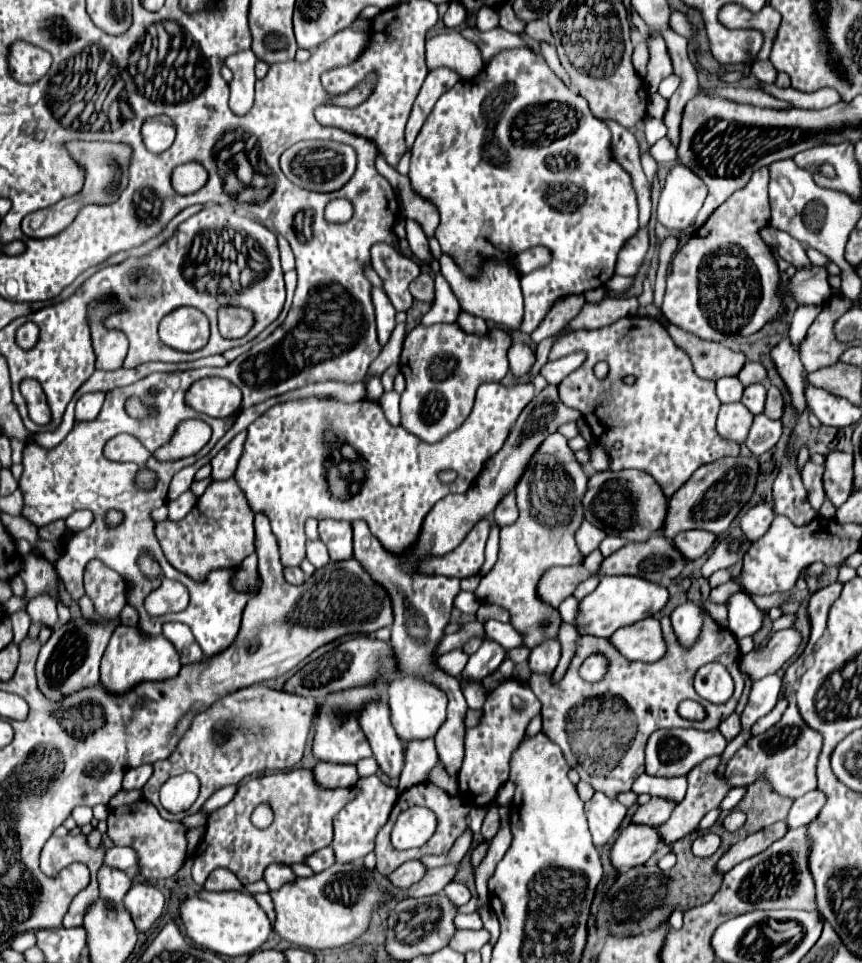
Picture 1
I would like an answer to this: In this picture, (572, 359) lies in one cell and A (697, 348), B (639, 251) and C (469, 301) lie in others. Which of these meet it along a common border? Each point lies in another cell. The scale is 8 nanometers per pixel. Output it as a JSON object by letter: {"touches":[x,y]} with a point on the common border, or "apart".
{"A":"apart","B":"apart","C":"apart"}

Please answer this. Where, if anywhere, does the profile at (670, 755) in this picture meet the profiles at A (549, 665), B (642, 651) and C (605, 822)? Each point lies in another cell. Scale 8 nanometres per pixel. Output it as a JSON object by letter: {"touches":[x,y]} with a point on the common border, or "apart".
{"A":"apart","B":"apart","C":"apart"}

